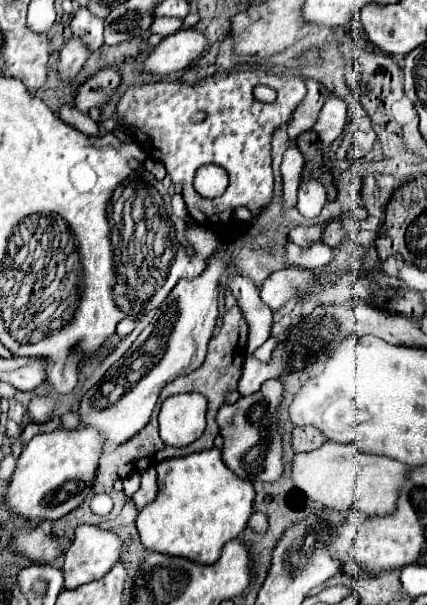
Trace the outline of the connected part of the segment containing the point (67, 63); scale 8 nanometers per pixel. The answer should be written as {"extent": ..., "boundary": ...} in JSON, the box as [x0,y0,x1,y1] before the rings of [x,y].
{"extent":[60,35,90,79],"boundary":[[[72,35],[60,51],[60,75],[64,79],[72,79],[82,69],[88,55],[90,55],[88,45],[84,45],[84,41],[80,41],[80,37]]]}

